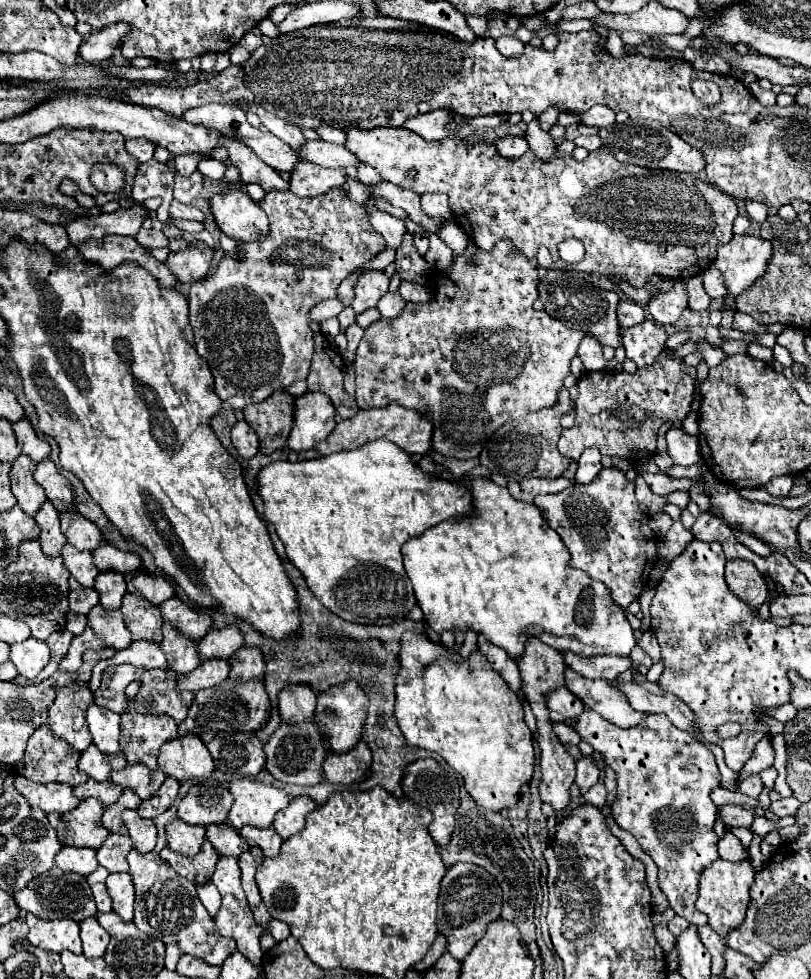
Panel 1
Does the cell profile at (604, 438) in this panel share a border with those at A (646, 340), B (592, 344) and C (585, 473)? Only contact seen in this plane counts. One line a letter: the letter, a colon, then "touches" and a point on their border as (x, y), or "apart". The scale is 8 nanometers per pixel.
A: touches (653, 360)
B: touches (596, 370)
C: touches (590, 447)

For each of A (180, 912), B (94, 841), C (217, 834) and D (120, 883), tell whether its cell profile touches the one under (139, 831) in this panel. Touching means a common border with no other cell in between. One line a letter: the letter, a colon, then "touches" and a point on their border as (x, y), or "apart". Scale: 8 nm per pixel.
A: touches (141, 853)
B: apart
C: apart
D: apart

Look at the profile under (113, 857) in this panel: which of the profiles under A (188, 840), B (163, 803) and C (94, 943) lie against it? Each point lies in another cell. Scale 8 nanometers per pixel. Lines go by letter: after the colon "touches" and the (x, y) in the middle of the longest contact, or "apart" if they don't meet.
A: apart
B: apart
C: apart

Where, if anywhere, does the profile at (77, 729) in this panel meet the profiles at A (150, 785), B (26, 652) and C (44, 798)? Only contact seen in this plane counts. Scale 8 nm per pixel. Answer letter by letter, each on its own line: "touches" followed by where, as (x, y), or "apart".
A: apart
B: apart
C: apart

